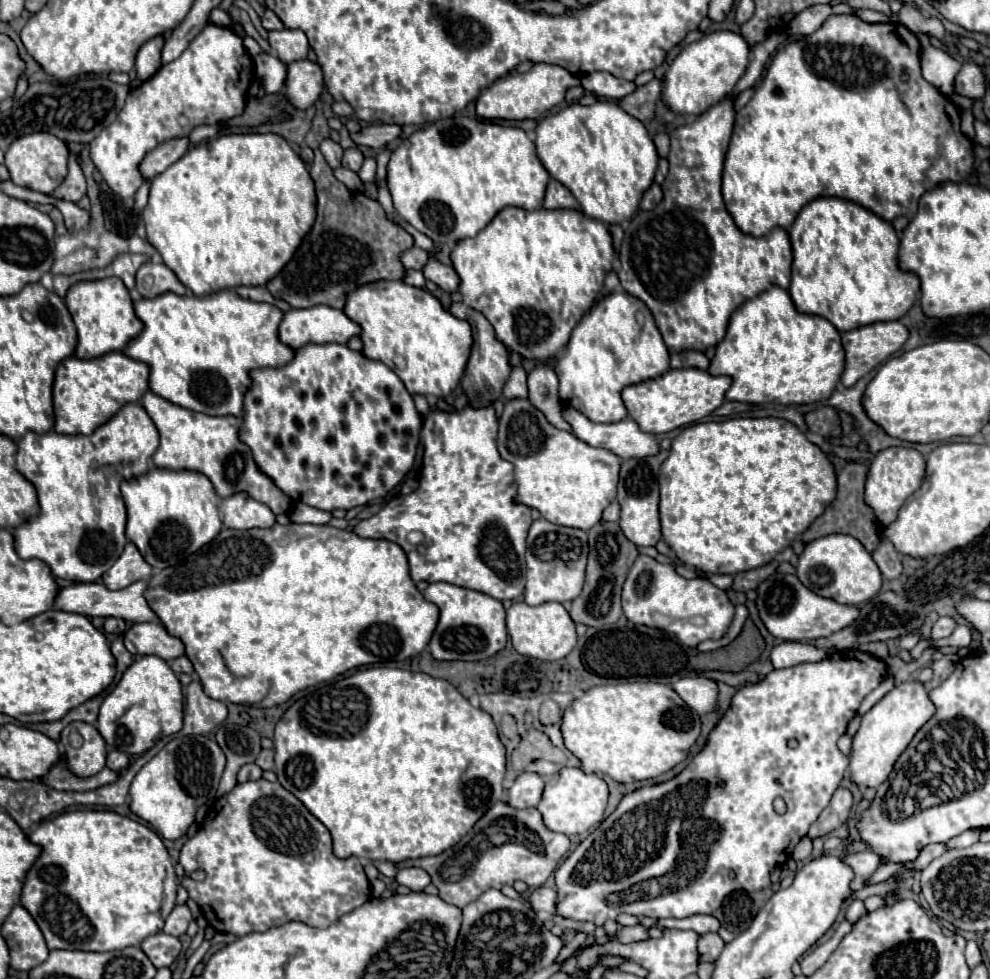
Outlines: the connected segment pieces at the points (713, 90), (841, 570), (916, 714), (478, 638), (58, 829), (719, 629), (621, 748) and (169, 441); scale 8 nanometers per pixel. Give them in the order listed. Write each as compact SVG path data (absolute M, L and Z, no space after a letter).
M710 32L700 40L684 46L674 58L662 80L662 100L676 114L702 114L726 94L746 72L750 62L750 46L736 32Z
M830 534L806 544L796 570L800 582L808 590L824 598L832 598L840 604L862 604L874 598L882 586L882 574L872 560L872 554L856 538L844 534Z
M902 682L894 686L872 710L868 710L862 718L862 724L852 740L850 752L850 780L856 786L878 788L894 768L898 756L912 742L914 734L932 718L936 708L932 706L926 686L920 682Z
M446 582L430 584L424 590L424 598L440 608L440 622L430 640L430 652L436 660L484 660L506 646L508 642L508 632L504 638L506 610L500 600Z
M72 810L40 822L30 840L42 846L42 856L26 876L22 906L40 926L50 950L124 950L162 932L166 916L176 906L178 882L166 846L148 826L112 810Z
M650 556L636 558L622 592L624 616L632 624L644 624L672 632L684 646L698 646L712 638L720 640L734 618L734 604L728 594L704 578L682 578L672 564L660 564Z
M634 682L618 686L594 686L578 696L564 712L562 736L566 748L582 760L582 768L594 774L608 774L616 782L656 778L684 762L700 736L700 716L666 684Z
M146 392L142 396L142 406L146 408L148 416L154 420L158 432L160 432L160 446L156 454L152 456L154 464L158 468L170 468L170 470L194 470L202 472L210 478L214 484L214 490L220 498L232 496L236 492L244 492L250 498L256 498L258 502L264 502L274 514L284 512L284 500L286 500L286 512L292 508L292 498L284 492L264 474L260 472L252 450L238 438L238 428L242 426L242 418L236 416L206 416L200 412L192 412L188 408L176 406L162 396L154 392Z

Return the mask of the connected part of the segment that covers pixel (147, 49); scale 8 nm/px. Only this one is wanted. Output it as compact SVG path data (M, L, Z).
M156 36L156 38L150 38L138 50L138 56L136 56L136 72L138 72L138 78L140 80L148 80L160 68L162 46L164 46L164 38L162 36Z

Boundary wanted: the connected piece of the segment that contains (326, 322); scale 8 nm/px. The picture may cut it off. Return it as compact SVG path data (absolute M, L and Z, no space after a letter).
M312 306L290 310L280 324L280 342L298 350L304 344L346 344L362 332L360 324L350 320L342 310L330 306Z

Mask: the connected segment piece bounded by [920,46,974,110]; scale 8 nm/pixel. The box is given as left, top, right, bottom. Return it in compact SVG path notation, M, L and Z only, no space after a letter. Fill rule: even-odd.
M928 46L922 50L920 62L922 62L922 76L930 84L942 90L942 94L952 96L955 104L961 109L970 110L972 108L974 100L960 96L954 91L954 78L962 66L954 56L950 56L946 50Z

